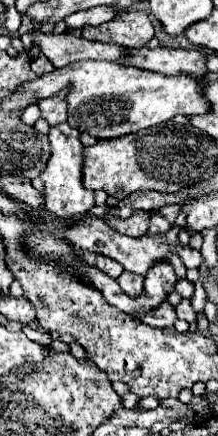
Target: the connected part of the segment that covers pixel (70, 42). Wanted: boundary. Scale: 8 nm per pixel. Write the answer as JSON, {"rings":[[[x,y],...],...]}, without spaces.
{"rings":[[[32,30],[32,40],[40,48],[40,54],[46,56],[54,68],[64,68],[78,60],[108,60],[116,52],[124,52],[124,48],[116,48],[116,44],[96,44],[84,38],[74,36],[72,32],[62,34],[44,34],[40,30]]]}

